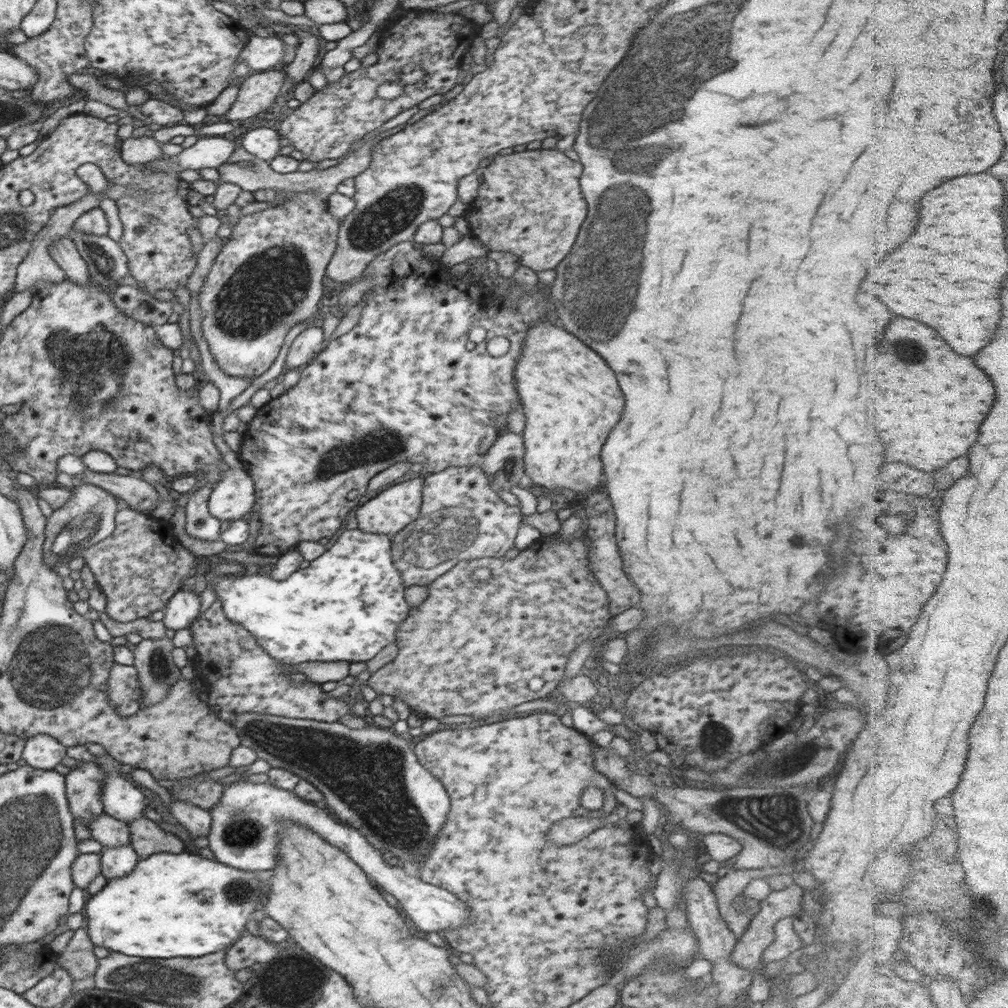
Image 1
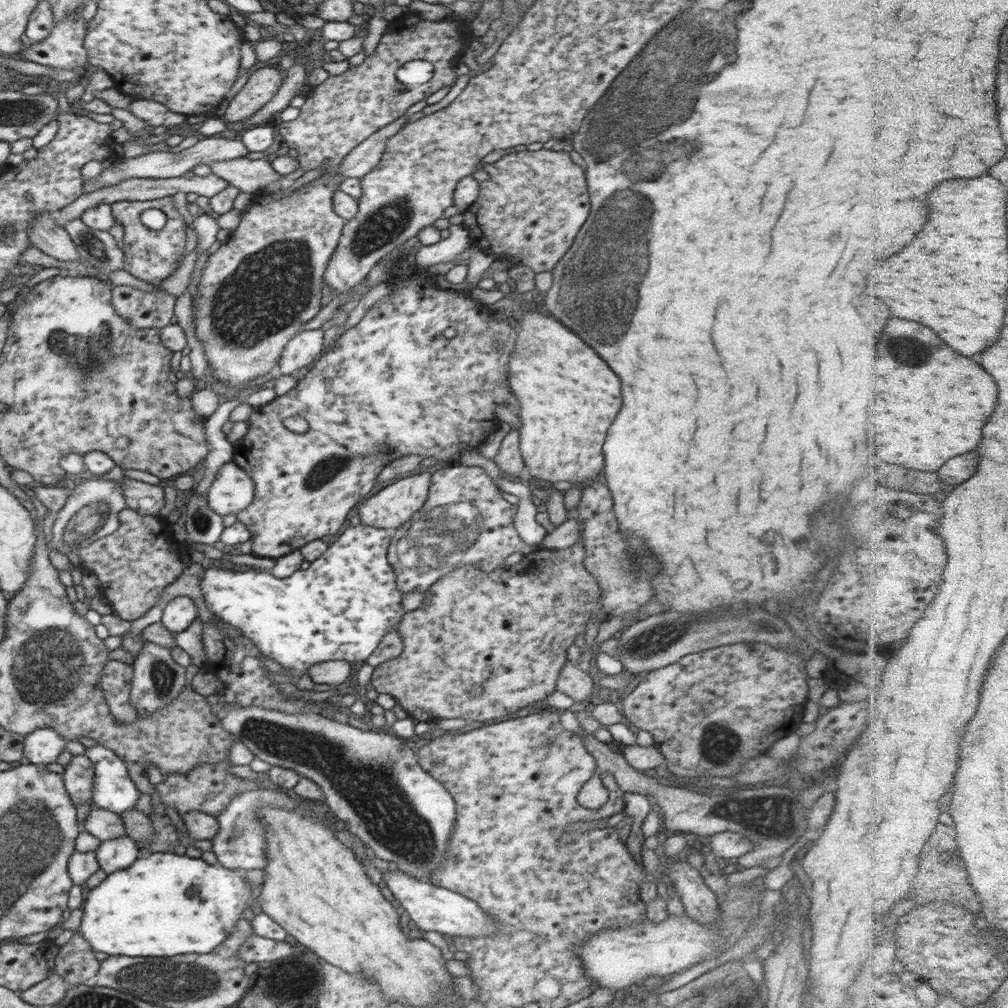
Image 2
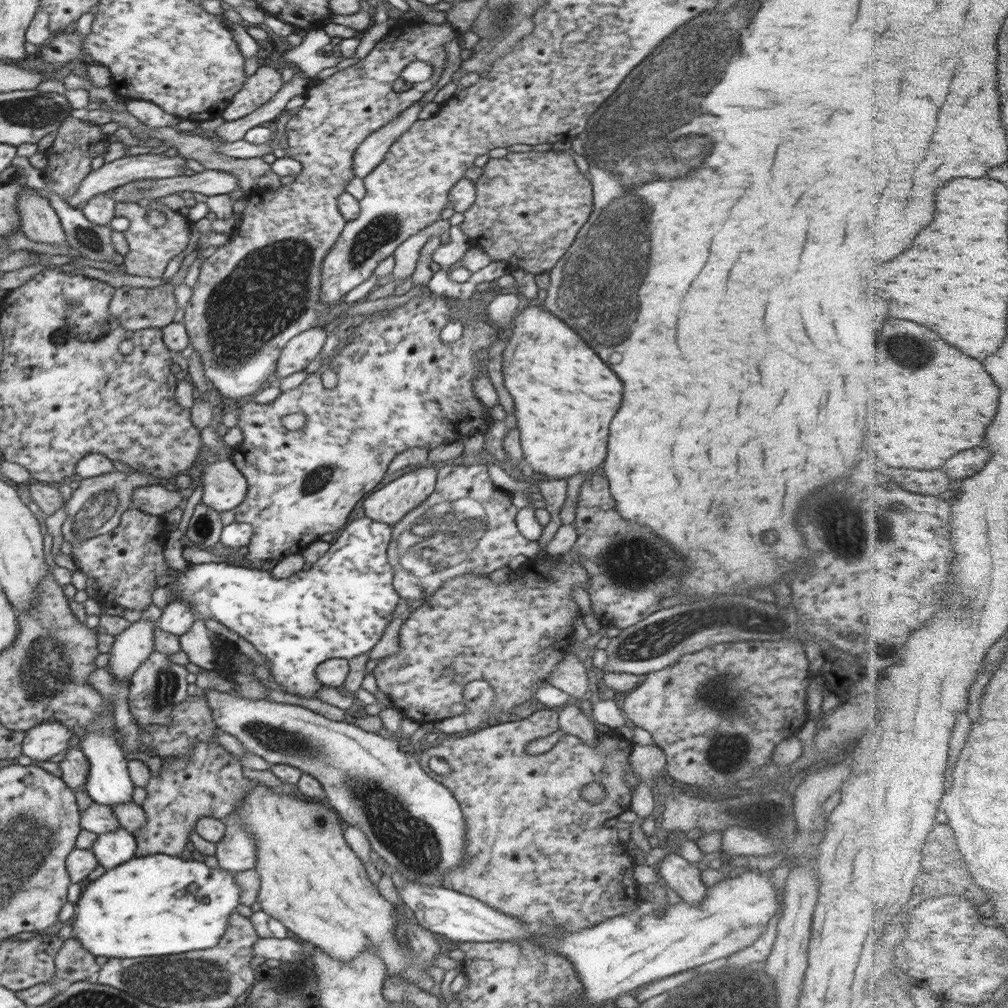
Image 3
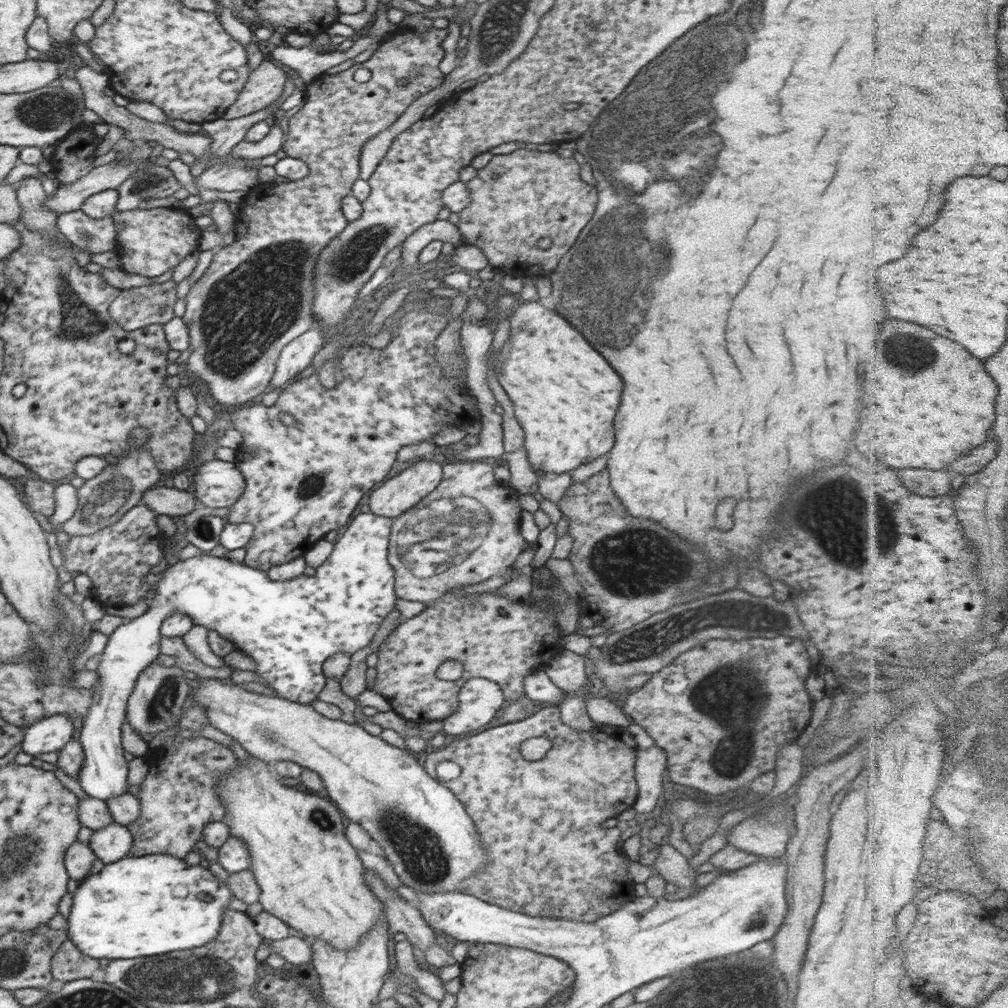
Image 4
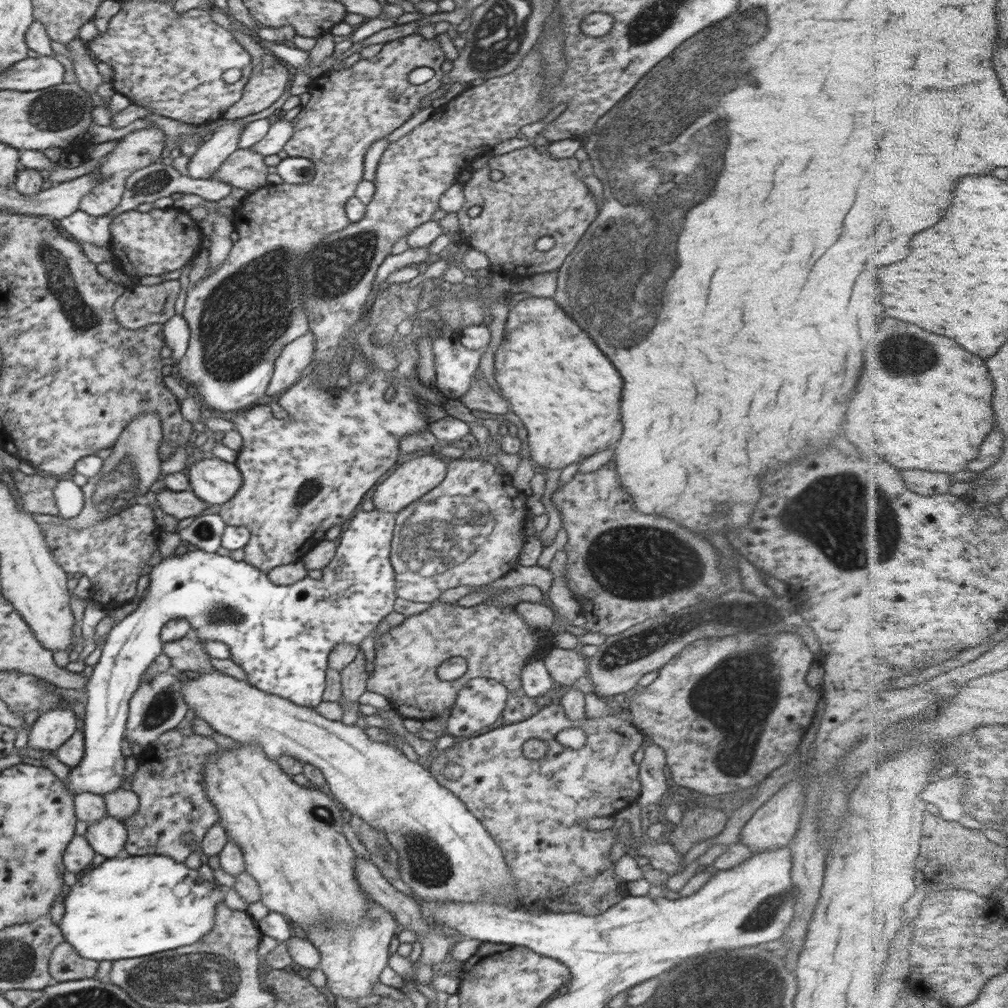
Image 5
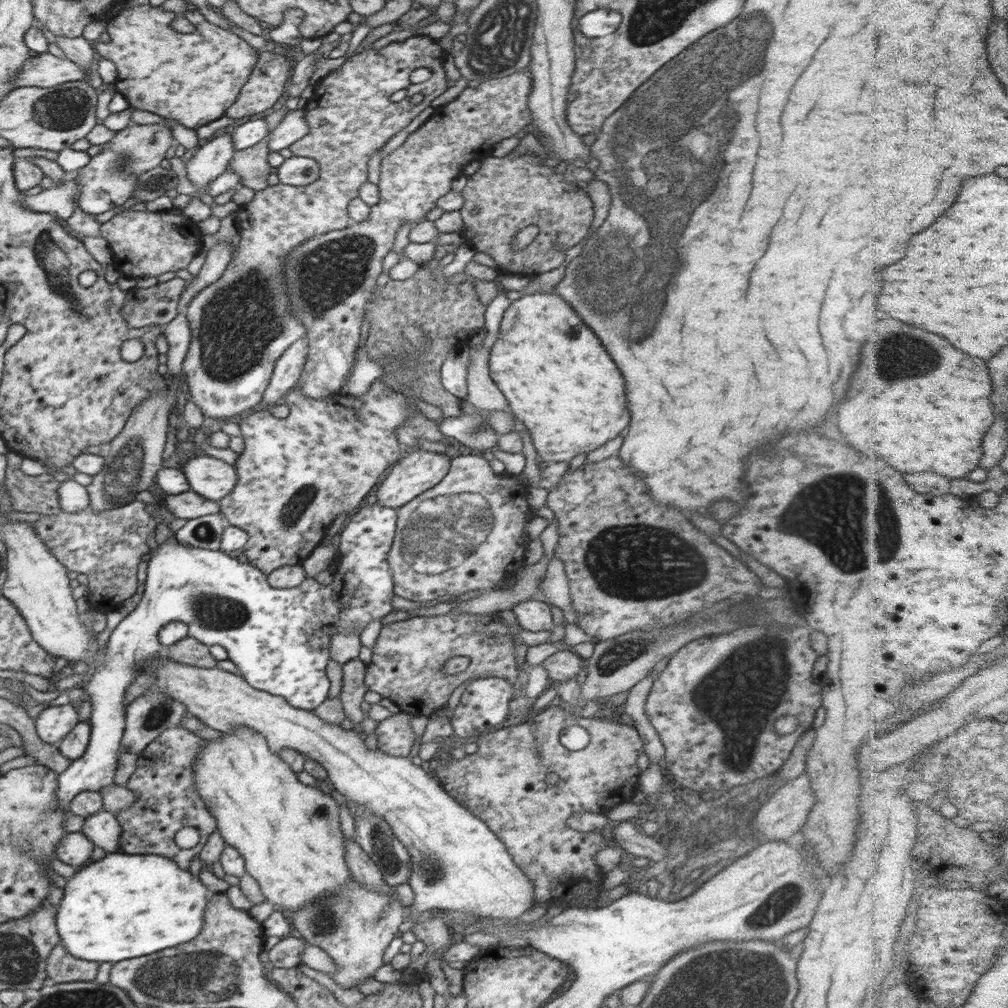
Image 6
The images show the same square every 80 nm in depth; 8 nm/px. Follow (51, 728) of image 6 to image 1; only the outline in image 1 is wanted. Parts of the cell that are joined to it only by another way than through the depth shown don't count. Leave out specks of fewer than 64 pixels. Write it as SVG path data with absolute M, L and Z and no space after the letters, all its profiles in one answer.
M34 735L26 740L21 758L30 767L50 771L67 756L67 748L50 735Z

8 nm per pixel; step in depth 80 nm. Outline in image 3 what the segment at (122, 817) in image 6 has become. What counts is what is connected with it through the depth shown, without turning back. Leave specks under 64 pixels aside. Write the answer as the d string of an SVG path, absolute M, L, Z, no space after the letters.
M216 742L194 744L192 749L188 751L188 755L184 755L182 759L163 760L159 775L156 777L151 775L151 779L145 787L147 796L141 804L141 808L144 809L147 821L140 830L133 833L137 842L134 857L154 854L180 856L184 849L190 848L191 842L188 837L192 830L195 830L199 818L214 817L223 820L252 791L252 787L254 784L252 784L252 780L244 777L243 768L238 758L230 755Z

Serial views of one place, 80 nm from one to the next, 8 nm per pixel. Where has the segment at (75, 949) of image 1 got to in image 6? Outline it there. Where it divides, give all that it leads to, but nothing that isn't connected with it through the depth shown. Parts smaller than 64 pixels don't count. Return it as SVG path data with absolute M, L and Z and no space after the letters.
M56 945L47 958L46 972L49 983L94 981L99 962L74 958L66 952L64 945Z

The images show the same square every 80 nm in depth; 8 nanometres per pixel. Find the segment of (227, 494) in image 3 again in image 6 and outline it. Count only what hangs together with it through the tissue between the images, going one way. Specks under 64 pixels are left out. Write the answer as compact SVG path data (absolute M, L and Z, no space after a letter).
M202 454L183 461L180 469L192 491L214 502L230 494L237 483L235 466L209 455Z

